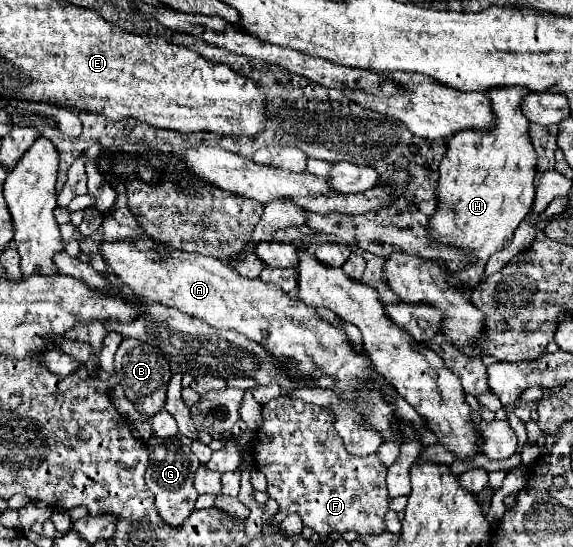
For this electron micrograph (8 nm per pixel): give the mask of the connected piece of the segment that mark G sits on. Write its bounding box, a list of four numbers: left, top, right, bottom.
[145,439,201,527]

